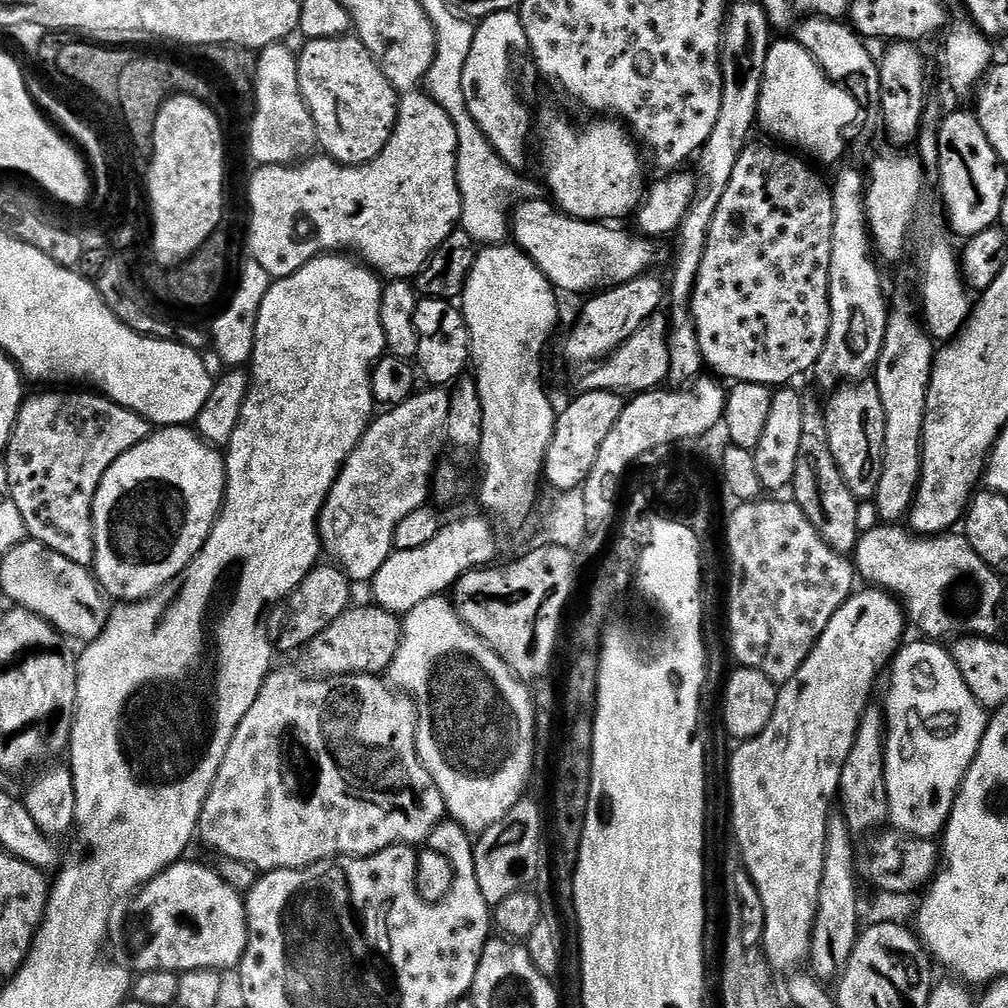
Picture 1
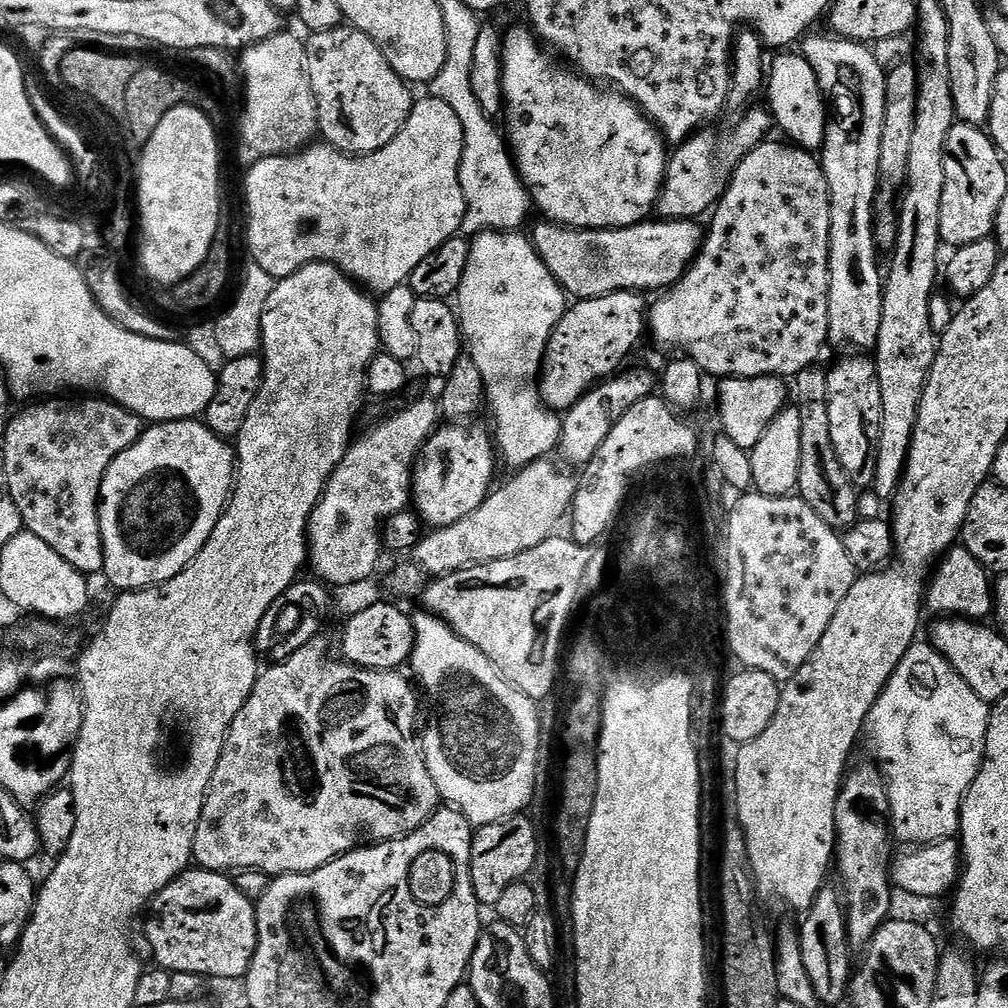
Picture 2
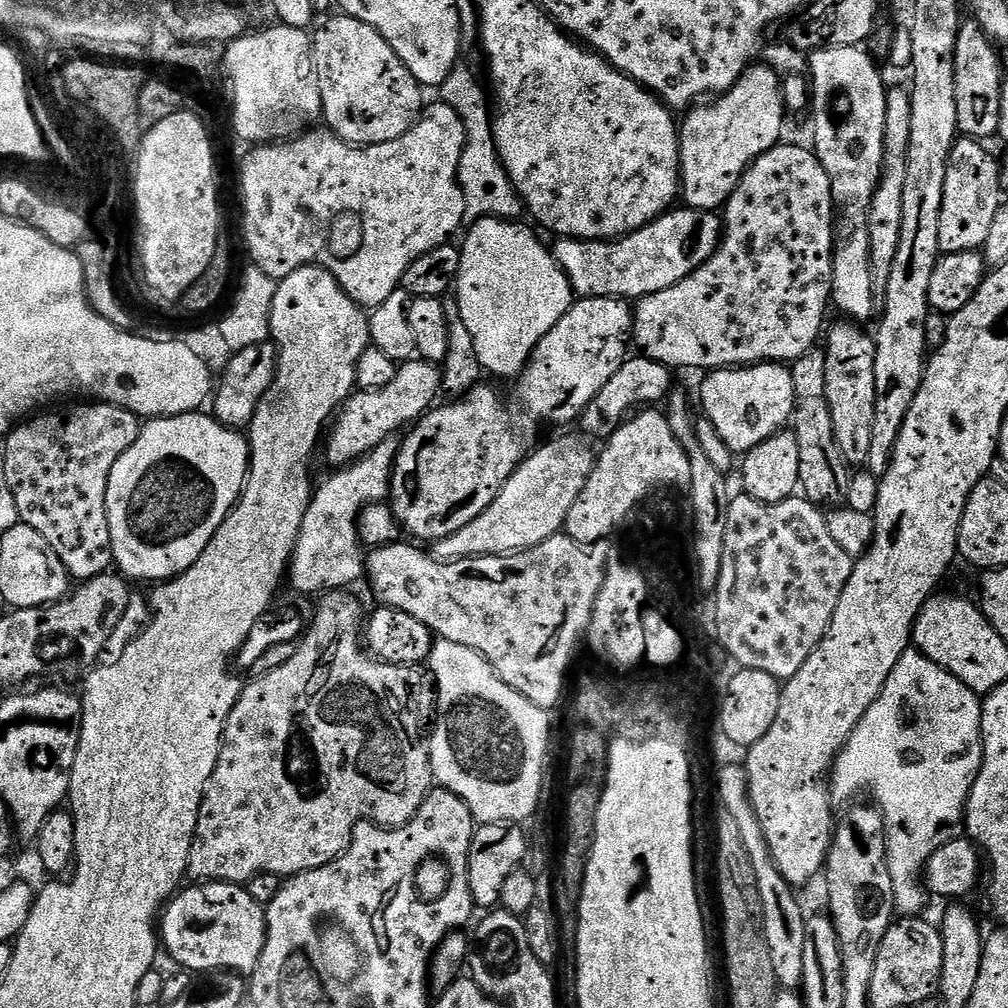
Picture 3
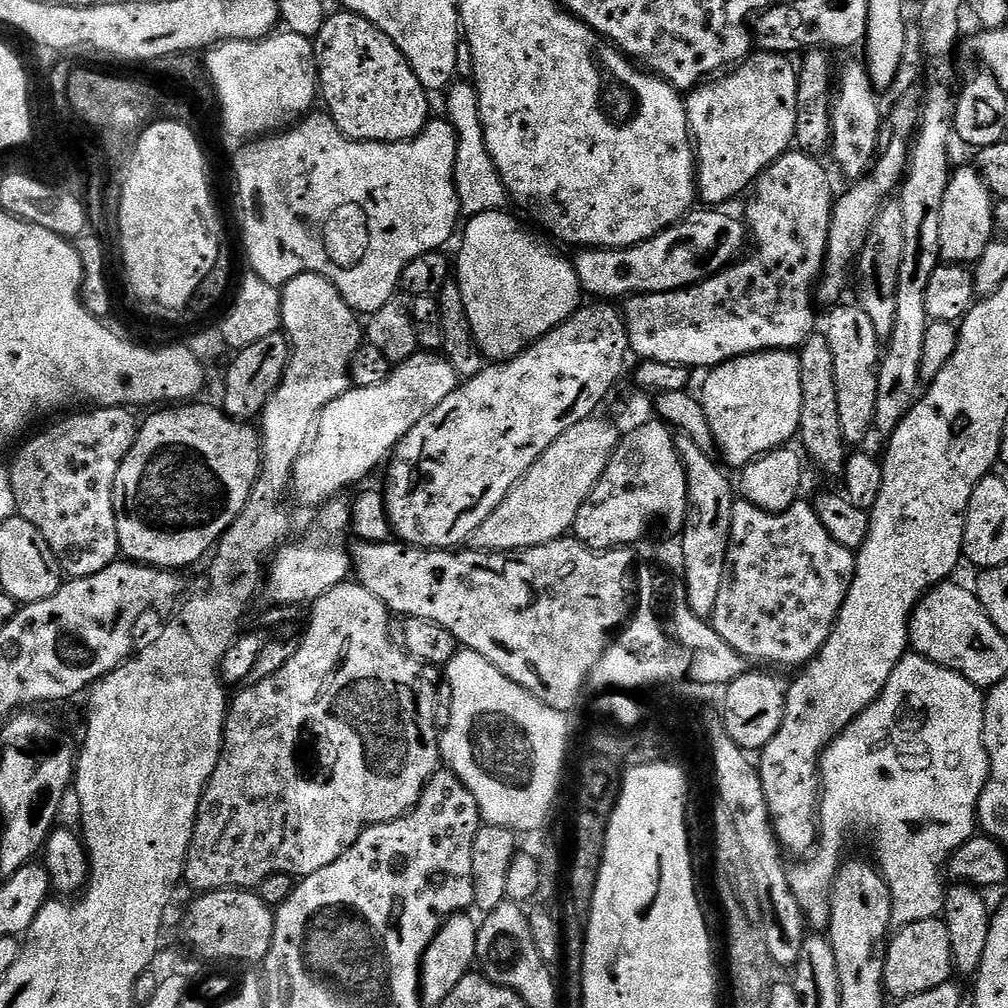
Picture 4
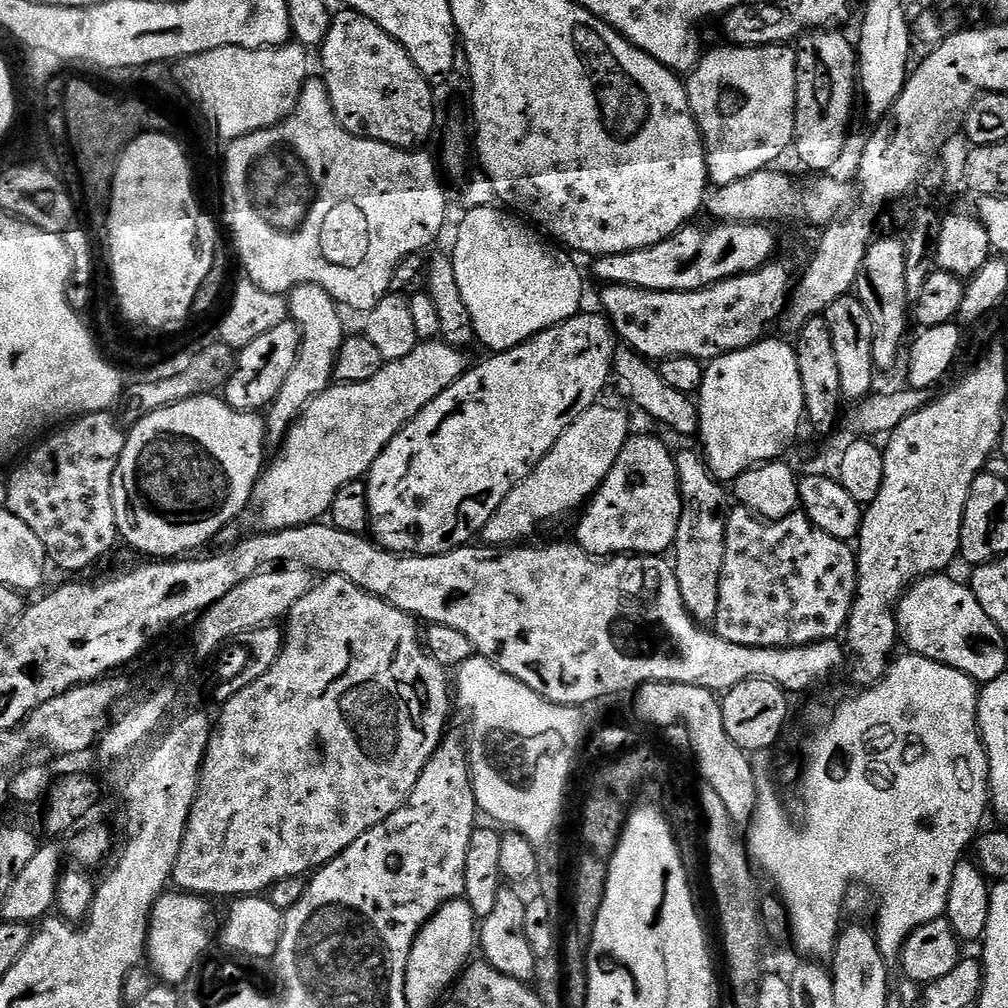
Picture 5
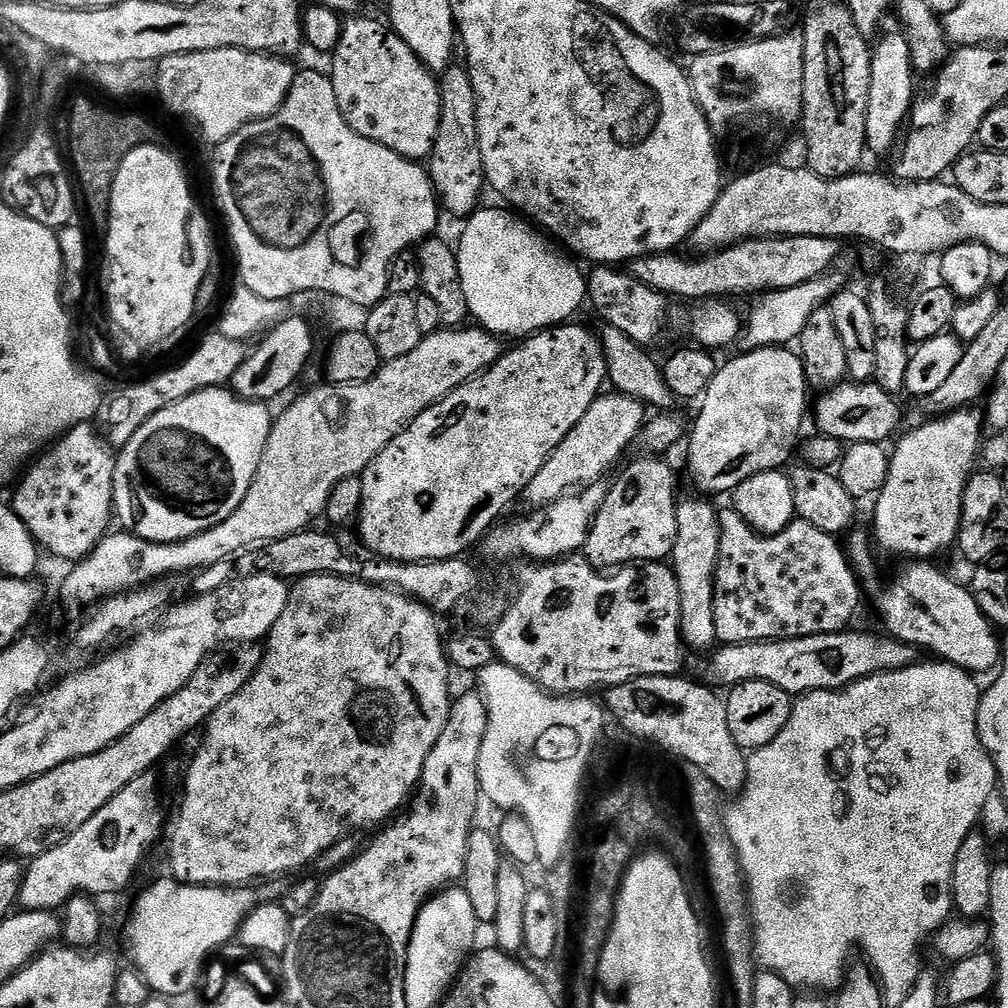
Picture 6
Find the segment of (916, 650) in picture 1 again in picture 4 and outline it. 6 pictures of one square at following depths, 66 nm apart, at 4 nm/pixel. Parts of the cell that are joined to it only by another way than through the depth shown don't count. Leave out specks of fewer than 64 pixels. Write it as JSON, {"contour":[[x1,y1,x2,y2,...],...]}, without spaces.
{"contour":[[905,654,894,666,894,674,890,674,890,682,882,690,882,694,864,711,856,720,852,721,827,748,820,757,820,810,818,813,818,843,814,851,797,868,791,869,792,889,798,898,800,908,804,911,807,923,813,929,820,930,827,925,830,911,830,897,832,895,832,882,836,878,836,870,842,863,844,852,844,836,852,836,855,832,872,832,872,840,876,843,875,863,878,865,889,886,892,888,892,923,896,926,922,922,923,920,937,919,944,911,944,893,946,891,945,872,946,865,952,852,962,846,971,836,977,835,978,817,976,807,980,804,980,795,988,781,988,747,984,745,984,702,986,696,981,689,974,687,969,680,962,678,949,668,938,666,924,656]]}

